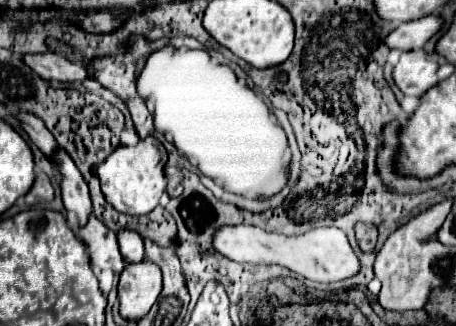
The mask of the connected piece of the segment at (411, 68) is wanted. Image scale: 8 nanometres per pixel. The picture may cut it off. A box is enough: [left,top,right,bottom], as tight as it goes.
[393,49,439,97]

